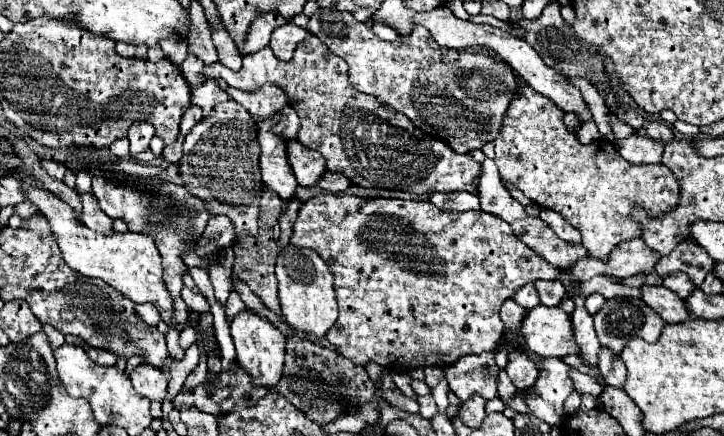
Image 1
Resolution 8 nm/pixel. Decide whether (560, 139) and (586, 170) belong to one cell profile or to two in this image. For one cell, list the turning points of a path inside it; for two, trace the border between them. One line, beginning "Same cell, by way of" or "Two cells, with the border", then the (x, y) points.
Same cell, by way of (567, 158)

